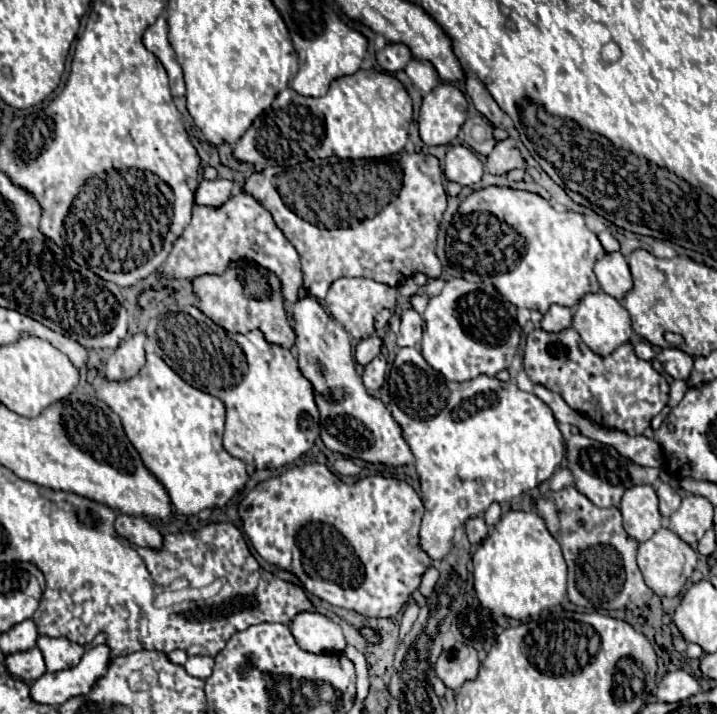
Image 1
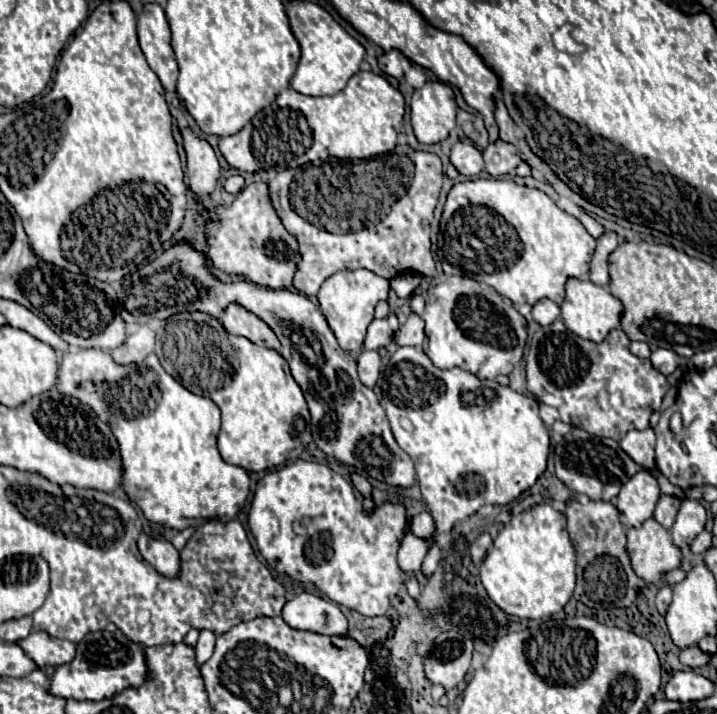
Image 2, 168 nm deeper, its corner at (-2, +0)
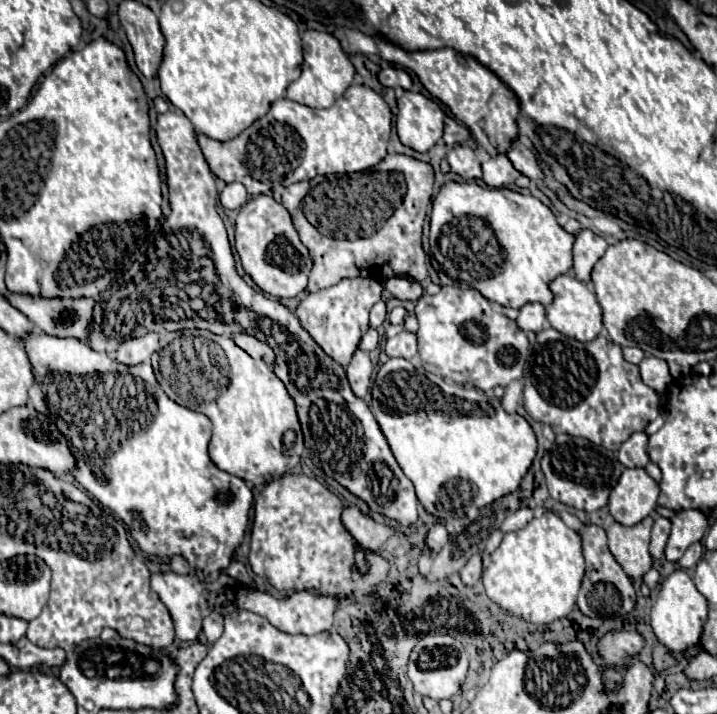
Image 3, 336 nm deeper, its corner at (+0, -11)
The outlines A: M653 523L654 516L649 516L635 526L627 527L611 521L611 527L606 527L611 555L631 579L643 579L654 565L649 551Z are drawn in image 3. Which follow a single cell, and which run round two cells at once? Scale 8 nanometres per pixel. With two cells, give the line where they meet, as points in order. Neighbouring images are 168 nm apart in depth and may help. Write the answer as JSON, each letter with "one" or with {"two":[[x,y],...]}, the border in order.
{"A":"one"}

